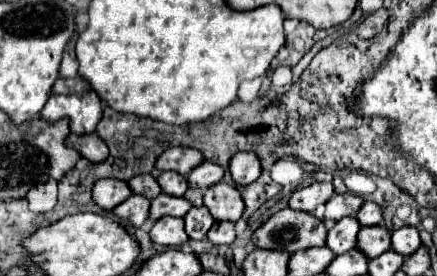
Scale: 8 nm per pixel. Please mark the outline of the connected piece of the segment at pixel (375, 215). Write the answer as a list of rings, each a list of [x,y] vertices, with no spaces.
[[[364,202],[356,214],[356,220],[360,222],[360,226],[376,226],[382,220],[382,208],[374,202]]]

